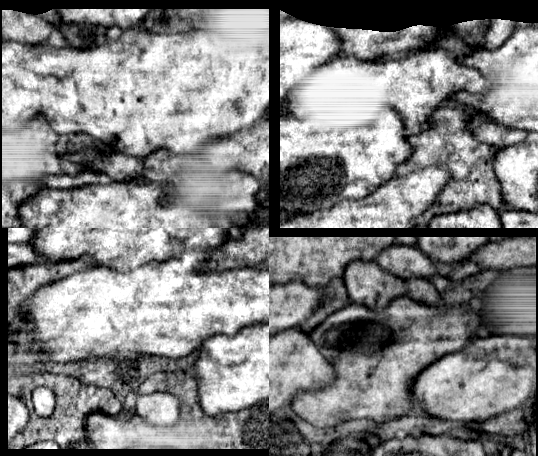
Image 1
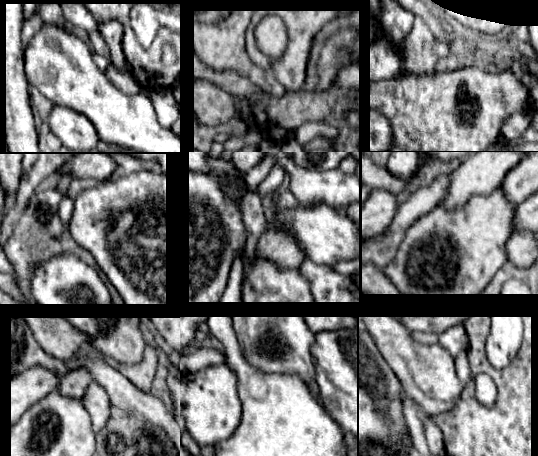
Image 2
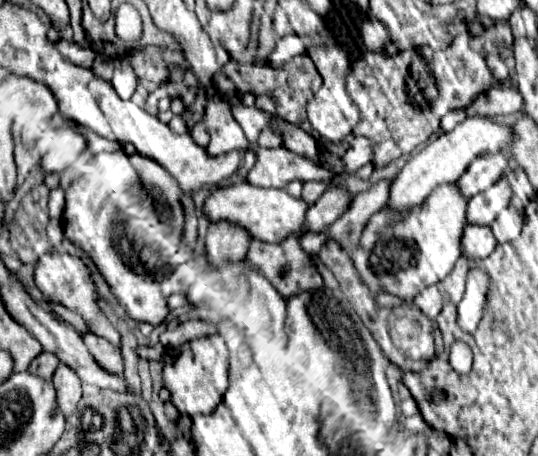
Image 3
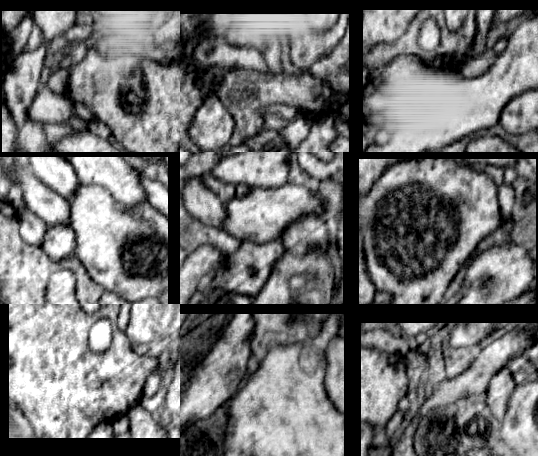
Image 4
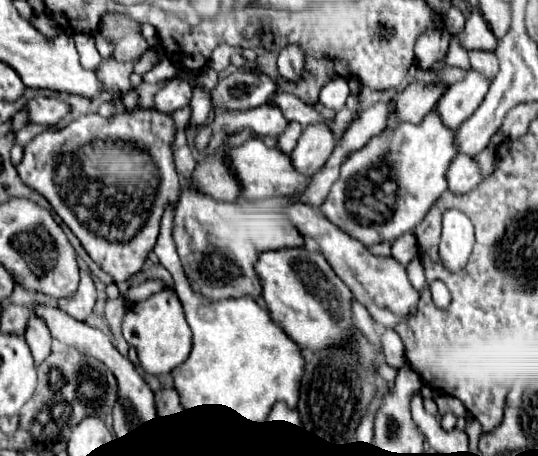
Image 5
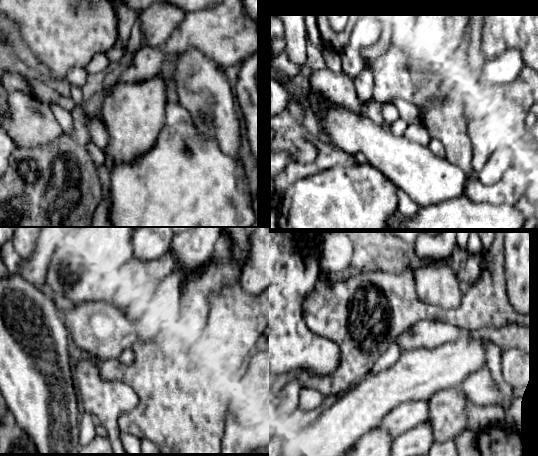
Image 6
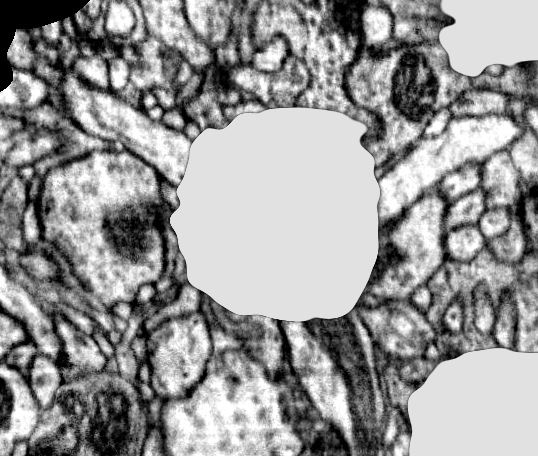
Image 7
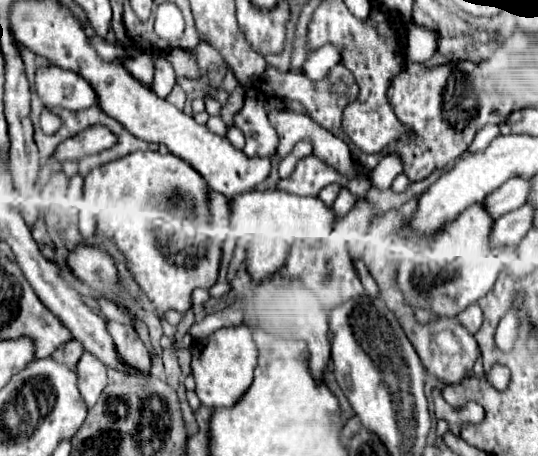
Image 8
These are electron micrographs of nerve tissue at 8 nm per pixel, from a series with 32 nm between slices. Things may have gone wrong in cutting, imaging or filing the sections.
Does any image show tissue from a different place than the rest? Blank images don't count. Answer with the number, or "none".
1

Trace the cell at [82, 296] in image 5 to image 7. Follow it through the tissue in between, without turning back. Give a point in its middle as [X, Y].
[82, 355]

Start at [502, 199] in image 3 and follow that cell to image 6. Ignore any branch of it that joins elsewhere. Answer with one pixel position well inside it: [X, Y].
[416, 443]

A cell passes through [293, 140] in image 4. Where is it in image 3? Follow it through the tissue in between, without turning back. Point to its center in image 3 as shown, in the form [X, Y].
[252, 122]

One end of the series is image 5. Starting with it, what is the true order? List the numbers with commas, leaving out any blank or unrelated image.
5, 2, 4, 3, 8, 7, 6

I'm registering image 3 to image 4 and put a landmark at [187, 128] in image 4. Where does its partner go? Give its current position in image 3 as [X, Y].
[355, 115]

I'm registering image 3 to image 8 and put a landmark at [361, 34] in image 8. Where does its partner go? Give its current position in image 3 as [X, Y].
[320, 24]

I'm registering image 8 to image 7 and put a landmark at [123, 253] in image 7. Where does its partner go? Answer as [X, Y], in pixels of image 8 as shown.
[175, 256]

